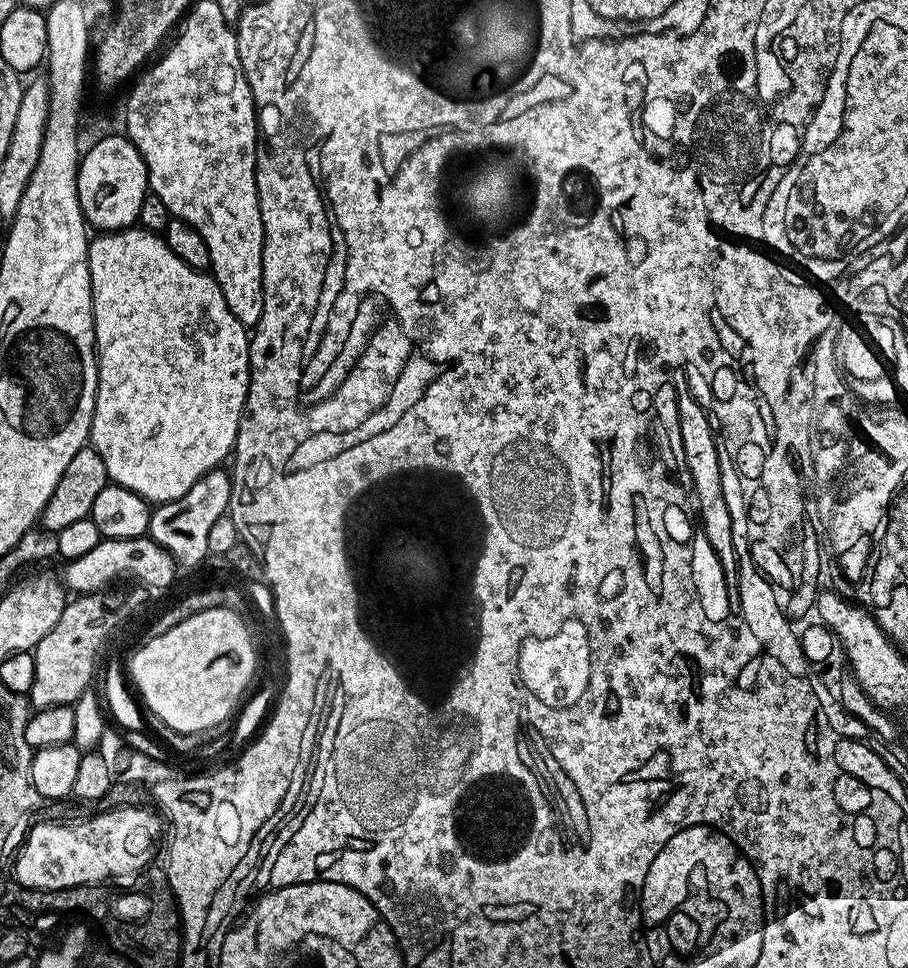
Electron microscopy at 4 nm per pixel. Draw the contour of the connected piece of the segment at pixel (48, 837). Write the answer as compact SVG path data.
M128 807L100 810L97 816L80 820L77 824L61 822L29 827L27 836L19 845L20 853L19 848L15 853L15 883L24 888L58 891L142 871L156 856L161 817L151 807Z

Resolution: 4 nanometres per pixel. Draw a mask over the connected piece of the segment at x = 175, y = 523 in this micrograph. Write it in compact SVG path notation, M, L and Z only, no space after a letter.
M213 470L200 476L190 490L177 500L171 500L169 504L162 504L151 509L152 517L148 523L147 535L158 546L162 546L171 554L177 565L192 568L200 564L204 559L209 559L210 553L210 529L214 522L222 518L228 510L230 502L230 490L232 489L232 477L227 471Z

